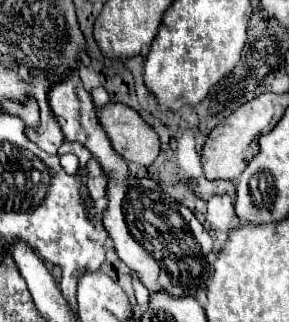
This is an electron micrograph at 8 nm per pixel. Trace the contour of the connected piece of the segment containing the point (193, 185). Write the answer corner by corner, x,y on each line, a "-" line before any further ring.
198,177
198,179
190,179
188,187
196,193
196,197
200,197
204,201
223,193
231,195
233,202
236,199
235,186
230,180
208,181
206,177

